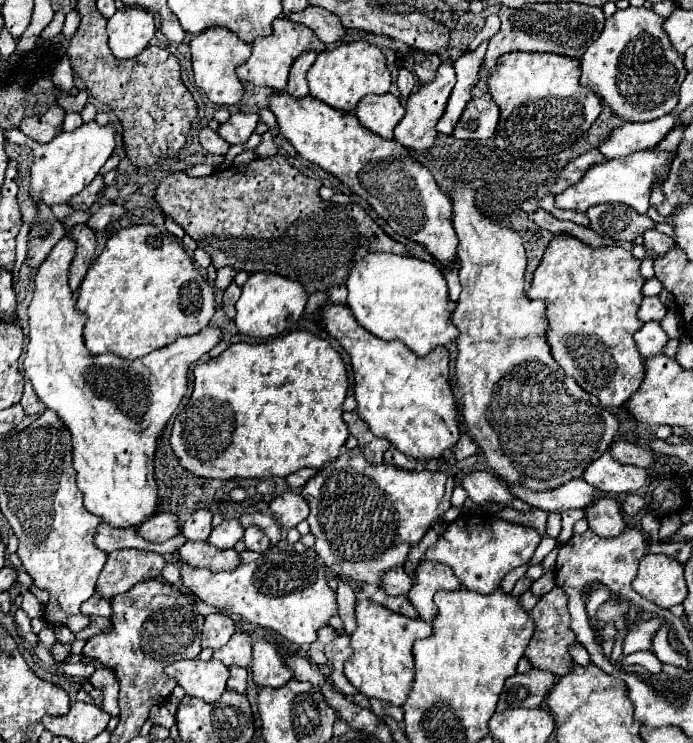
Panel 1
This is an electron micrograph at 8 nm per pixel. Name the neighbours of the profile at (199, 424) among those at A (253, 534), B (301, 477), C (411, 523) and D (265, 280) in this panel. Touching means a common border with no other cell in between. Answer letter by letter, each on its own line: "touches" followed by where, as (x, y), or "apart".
A: apart
B: touches (301, 469)
C: touches (331, 461)
D: touches (277, 335)

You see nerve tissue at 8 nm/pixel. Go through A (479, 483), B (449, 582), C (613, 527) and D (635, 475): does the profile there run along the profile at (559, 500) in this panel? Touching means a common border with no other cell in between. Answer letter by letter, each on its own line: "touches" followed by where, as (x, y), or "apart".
A: touches (509, 490)
B: apart
C: touches (592, 502)
D: touches (590, 485)

